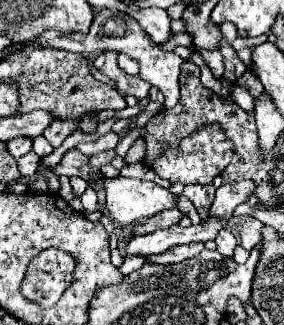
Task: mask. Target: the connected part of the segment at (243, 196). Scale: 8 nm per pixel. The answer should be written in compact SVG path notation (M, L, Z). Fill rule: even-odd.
M236 181L236 183L224 183L220 189L216 189L216 197L214 203L210 207L208 219L204 219L202 223L208 223L212 219L218 221L230 221L234 209L244 203L254 191L252 181Z

